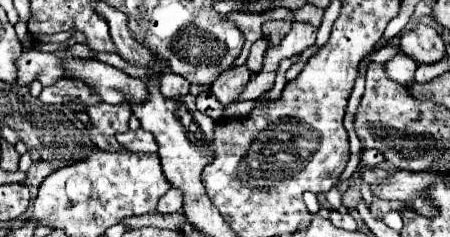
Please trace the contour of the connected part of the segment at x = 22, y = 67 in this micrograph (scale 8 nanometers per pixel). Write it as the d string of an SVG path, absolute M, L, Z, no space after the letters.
M25 51L17 59L19 79L17 85L27 85L31 81L39 81L43 87L55 85L59 79L65 79L65 65L59 53L43 53L43 51Z

